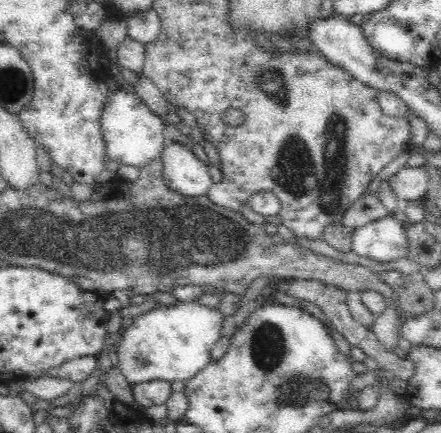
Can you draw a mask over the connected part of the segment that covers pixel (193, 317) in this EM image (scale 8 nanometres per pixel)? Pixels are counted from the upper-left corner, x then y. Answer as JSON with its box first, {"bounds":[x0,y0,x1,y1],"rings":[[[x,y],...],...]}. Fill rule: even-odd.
{"bounds":[115,300,223,385],"rings":[[[198,300],[177,301],[168,307],[156,306],[125,323],[118,334],[121,337],[115,365],[130,385],[154,380],[184,383],[212,362],[211,353],[222,337],[223,320],[217,308],[210,309]]]}

